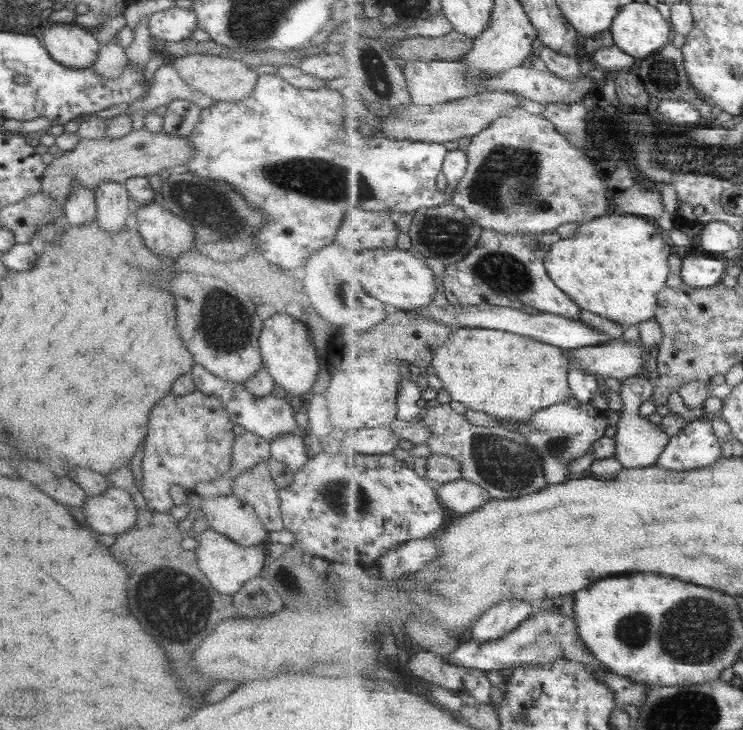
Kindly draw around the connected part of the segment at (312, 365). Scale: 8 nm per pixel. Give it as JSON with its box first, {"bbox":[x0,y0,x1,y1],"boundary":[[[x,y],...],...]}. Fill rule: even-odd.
{"bbox":[259,314,321,397],"boundary":[[[274,314],[268,320],[264,320],[259,346],[264,368],[272,376],[275,384],[285,389],[288,395],[300,397],[313,389],[321,370],[321,363],[312,334],[311,332],[308,334],[306,323],[298,322],[288,314]]]}

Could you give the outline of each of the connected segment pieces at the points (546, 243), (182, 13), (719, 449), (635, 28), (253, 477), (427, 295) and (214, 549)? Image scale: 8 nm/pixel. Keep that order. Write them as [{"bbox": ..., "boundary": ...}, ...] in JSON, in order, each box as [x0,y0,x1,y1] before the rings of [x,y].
[{"bbox":[443,229,583,320],"boundary":[[[484,229],[478,248],[474,249],[466,260],[446,266],[443,284],[449,302],[462,306],[488,302],[496,306],[518,309],[522,309],[523,304],[526,304],[540,312],[582,320],[583,308],[580,303],[576,303],[564,292],[548,272],[546,252],[550,253],[557,240],[558,238],[551,233],[504,234]]]},{"bbox":[148,6,198,42],"boundary":[[[174,6],[155,12],[148,18],[152,37],[168,42],[191,39],[194,30],[198,27],[196,14],[191,8]]]},{"bbox":[658,420,725,470],"boundary":[[[712,420],[690,421],[683,432],[671,438],[658,465],[670,470],[694,470],[712,466],[725,456],[720,438],[716,437]]]},{"bbox":[611,3,672,60],"boundary":[[[649,3],[624,6],[611,31],[616,44],[638,60],[647,59],[672,39],[672,26],[664,14]]]},{"bbox":[231,461,284,531],"boundary":[[[267,461],[262,462],[261,466],[255,465],[247,469],[237,481],[238,485],[235,485],[231,495],[251,502],[264,528],[267,531],[277,531],[284,529],[278,496],[279,487],[264,467]]]},{"bbox":[360,249,438,311],"boundary":[[[372,249],[362,252],[360,259],[364,266],[363,284],[366,290],[385,302],[391,309],[402,311],[417,311],[429,307],[438,294],[436,274],[426,264],[425,256],[412,254],[408,250],[396,249]]]},{"bbox":[192,528,266,596],"boundary":[[[211,528],[204,530],[204,532],[192,532],[192,537],[198,541],[198,546],[194,549],[198,555],[196,563],[220,594],[231,596],[236,594],[245,582],[256,578],[266,564],[264,542],[256,546],[244,547]]]}]

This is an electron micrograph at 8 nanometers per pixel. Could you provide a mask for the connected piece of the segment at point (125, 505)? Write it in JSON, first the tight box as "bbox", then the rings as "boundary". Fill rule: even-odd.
{"bbox":[84,486,138,536],"boundary":[[[110,486],[102,495],[88,497],[84,516],[98,534],[115,536],[132,529],[138,518],[132,496],[124,488]]]}

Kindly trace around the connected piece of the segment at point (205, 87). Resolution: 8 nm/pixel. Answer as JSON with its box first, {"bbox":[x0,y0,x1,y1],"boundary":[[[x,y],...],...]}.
{"bbox":[171,53,259,102],"boundary":[[[196,53],[188,54],[184,57],[172,58],[171,63],[176,67],[178,74],[186,84],[192,86],[194,90],[203,92],[220,102],[224,102],[224,100],[238,102],[238,100],[242,100],[242,98],[248,98],[248,96],[254,92],[259,77],[255,68],[249,66],[239,56],[233,59],[229,57],[222,58],[211,54]]]}

